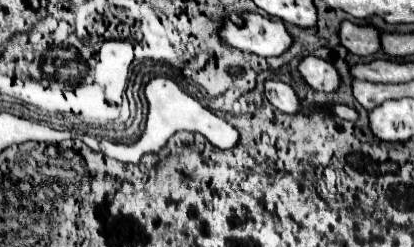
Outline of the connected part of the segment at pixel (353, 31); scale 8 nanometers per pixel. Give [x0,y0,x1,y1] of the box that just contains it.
[339,21,381,57]

